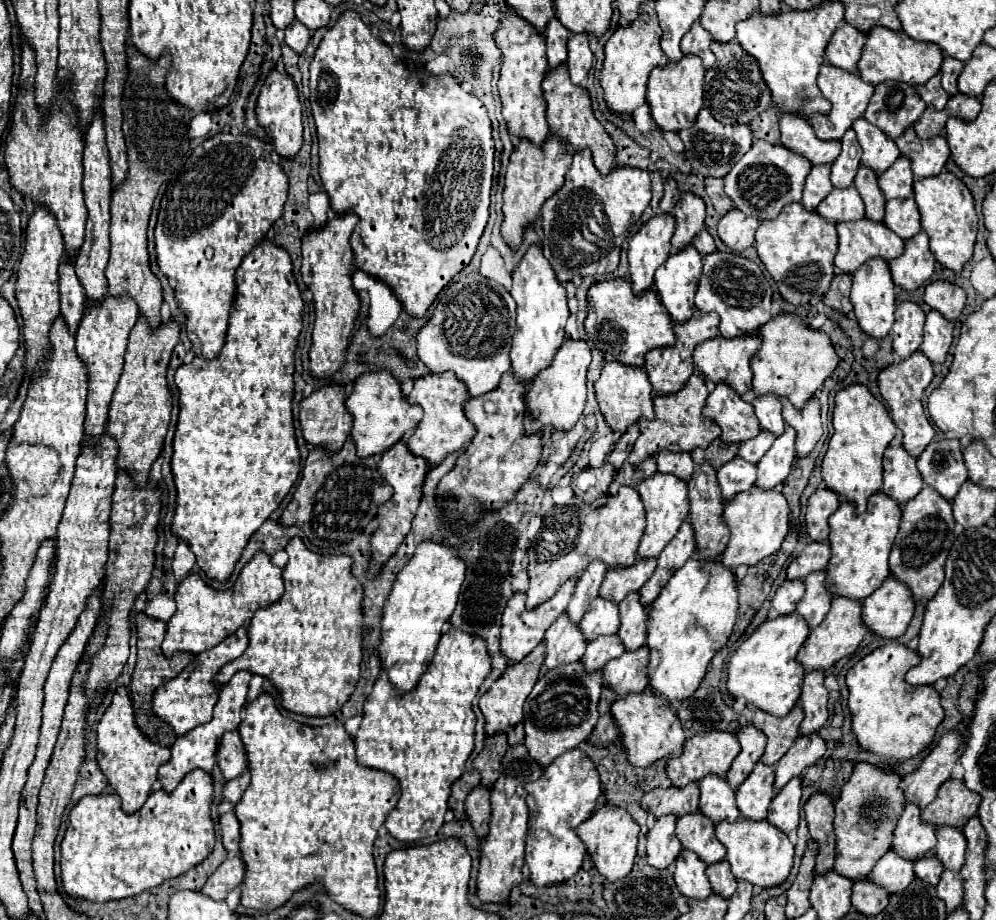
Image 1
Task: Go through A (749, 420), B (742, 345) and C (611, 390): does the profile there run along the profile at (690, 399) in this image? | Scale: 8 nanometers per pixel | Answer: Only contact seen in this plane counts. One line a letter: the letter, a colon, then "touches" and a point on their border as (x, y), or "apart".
A: touches (709, 418)
B: touches (702, 374)
C: touches (654, 412)

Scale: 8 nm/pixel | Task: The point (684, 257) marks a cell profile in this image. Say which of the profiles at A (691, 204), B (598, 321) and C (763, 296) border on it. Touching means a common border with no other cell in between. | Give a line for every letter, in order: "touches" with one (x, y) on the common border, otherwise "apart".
A: touches (681, 248)
B: touches (663, 304)
C: touches (698, 281)

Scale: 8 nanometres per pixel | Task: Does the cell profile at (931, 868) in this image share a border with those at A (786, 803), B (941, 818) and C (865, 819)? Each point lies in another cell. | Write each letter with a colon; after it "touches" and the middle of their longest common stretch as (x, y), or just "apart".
A: apart
B: apart
C: apart

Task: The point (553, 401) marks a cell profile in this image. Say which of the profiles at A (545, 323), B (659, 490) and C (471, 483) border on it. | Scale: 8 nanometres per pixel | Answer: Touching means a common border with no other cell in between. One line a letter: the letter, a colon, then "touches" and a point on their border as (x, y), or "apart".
A: touches (551, 360)
B: apart
C: touches (525, 401)

